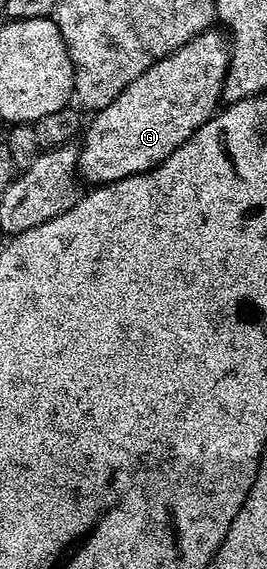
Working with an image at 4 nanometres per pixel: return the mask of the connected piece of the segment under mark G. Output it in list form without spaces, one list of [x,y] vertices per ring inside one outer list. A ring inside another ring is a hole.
[[[215,29],[200,32],[190,39],[181,49],[169,53],[161,61],[157,61],[137,81],[129,81],[125,89],[105,109],[94,112],[90,116],[91,124],[86,124],[82,132],[83,144],[77,147],[77,175],[87,185],[102,185],[116,183],[125,177],[133,177],[145,173],[156,167],[169,153],[173,153],[202,123],[208,123],[212,115],[216,114],[217,101],[219,102],[223,91],[223,78],[227,75],[229,62],[229,47],[224,36],[218,35]]]

